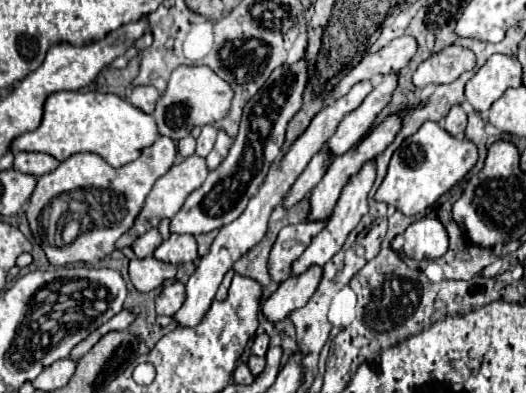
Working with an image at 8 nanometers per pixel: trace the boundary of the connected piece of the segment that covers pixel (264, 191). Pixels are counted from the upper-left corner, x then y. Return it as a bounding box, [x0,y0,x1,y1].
[173,80,373,328]

